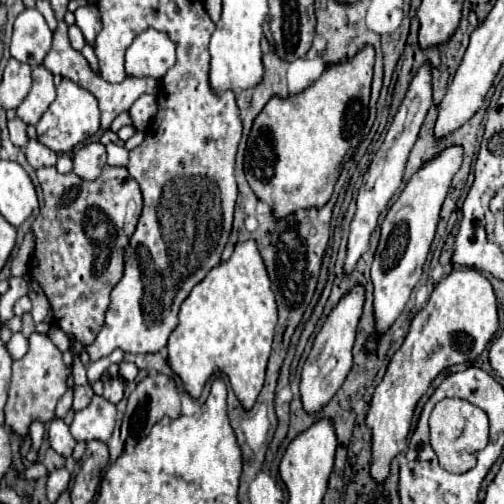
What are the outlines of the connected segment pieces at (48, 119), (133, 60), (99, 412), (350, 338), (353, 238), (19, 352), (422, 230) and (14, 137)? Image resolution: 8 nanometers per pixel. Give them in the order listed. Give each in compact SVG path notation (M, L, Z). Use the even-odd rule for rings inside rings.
M62 78L62 82L56 88L56 100L50 104L42 120L36 124L38 130L38 142L52 148L58 154L70 152L78 144L86 142L90 136L94 136L100 128L100 108L96 102L96 96L72 82L70 78Z
M144 30L126 50L126 76L164 78L176 62L176 46L164 32Z
M94 396L92 402L76 412L74 422L70 424L70 432L76 440L102 440L106 442L112 436L116 420L116 406L102 396Z
M356 284L346 296L342 296L314 340L310 358L302 368L302 380L300 380L300 394L302 394L302 404L306 412L318 412L336 394L336 390L342 386L346 374L352 368L352 346L356 338L356 326L362 316L364 294L366 294L366 288L362 284Z
M424 62L416 76L412 78L410 86L408 86L408 92L388 128L388 134L380 146L380 152L376 152L374 160L370 162L370 168L368 172L364 174L364 186L360 186L358 190L358 198L356 198L356 214L354 214L354 220L350 224L350 238L348 238L348 256L346 256L346 272L352 272L354 264L358 262L358 258L368 250L368 240L370 240L370 234L372 230L376 228L378 224L378 218L382 214L382 210L388 206L388 200L392 198L392 194L398 190L398 186L402 184L402 174L404 174L404 166L406 166L406 160L408 160L408 154L418 138L418 132L420 132L420 126L426 118L426 112L428 108L432 106L432 70L430 70L430 62Z
M16 332L16 334L12 334L8 346L10 346L10 354L12 354L12 358L18 360L18 358L22 358L22 356L26 354L26 350L28 350L28 340L26 340L20 332Z
M460 144L444 148L434 158L426 160L422 168L410 178L400 198L388 210L382 222L382 238L372 262L372 282L374 282L374 314L376 314L376 334L388 330L388 326L404 310L412 288L422 276L424 260L430 252L430 244L436 234L440 206L450 190L452 178L462 164L464 148Z
M14 118L14 120L8 120L8 130L10 130L10 140L16 144L16 146L26 146L28 142L28 136L26 136L26 124L20 120L20 118Z

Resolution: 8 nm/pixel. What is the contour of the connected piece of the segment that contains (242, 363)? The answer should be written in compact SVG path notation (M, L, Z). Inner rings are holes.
M256 242L236 244L230 260L212 268L182 302L178 318L180 324L166 348L168 364L180 376L184 390L198 398L214 372L226 374L242 408L250 410L264 386L276 326L276 300Z

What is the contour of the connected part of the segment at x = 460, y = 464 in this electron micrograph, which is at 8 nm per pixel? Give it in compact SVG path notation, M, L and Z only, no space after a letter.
M442 400L436 404L430 416L430 440L436 456L440 458L440 466L448 472L462 474L476 464L476 452L484 450L488 444L488 418L482 408L464 404L464 402L448 402Z

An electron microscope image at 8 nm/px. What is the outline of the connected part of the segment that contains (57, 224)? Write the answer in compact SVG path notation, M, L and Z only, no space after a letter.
M54 166L38 168L36 176L42 186L44 206L40 208L30 228L36 242L30 262L30 276L44 290L52 306L54 324L62 328L62 332L72 340L88 346L104 326L104 314L110 306L112 288L124 276L124 250L142 214L142 192L138 182L128 174L124 166L104 166L96 180L82 180L74 172L58 174Z

